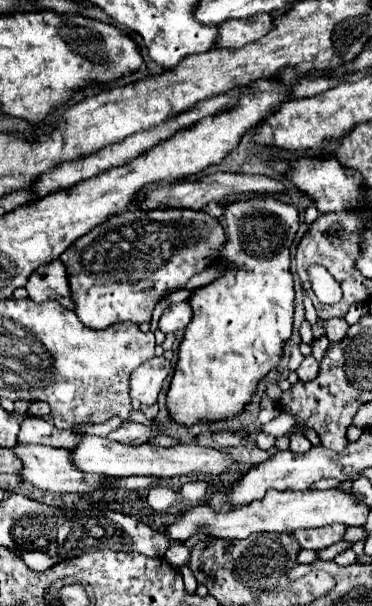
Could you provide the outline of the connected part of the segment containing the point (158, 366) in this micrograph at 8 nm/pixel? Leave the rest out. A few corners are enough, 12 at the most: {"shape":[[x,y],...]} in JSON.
{"shape":[[164,356],[138,366],[130,398],[154,404],[172,364]]}

